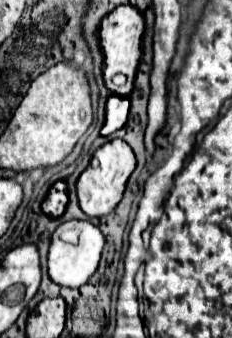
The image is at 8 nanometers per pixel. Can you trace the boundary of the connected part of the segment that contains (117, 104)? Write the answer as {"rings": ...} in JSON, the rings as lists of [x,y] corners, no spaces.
{"rings":[[[109,95],[107,99],[107,115],[105,115],[105,125],[101,129],[103,137],[109,137],[111,133],[119,131],[127,117],[129,117],[129,109],[131,109],[131,101],[127,97],[121,95]]]}

